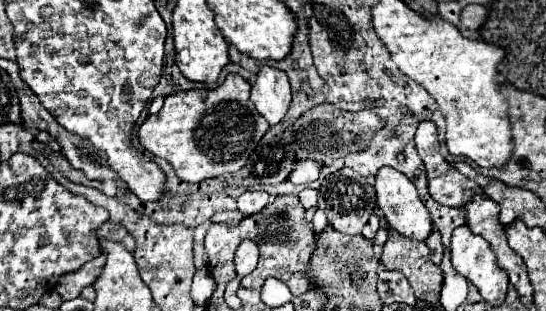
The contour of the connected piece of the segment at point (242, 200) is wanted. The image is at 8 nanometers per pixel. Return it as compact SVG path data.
M247 191L247 193L239 195L237 209L243 215L253 215L253 213L259 213L267 203L269 203L269 193L267 191Z

